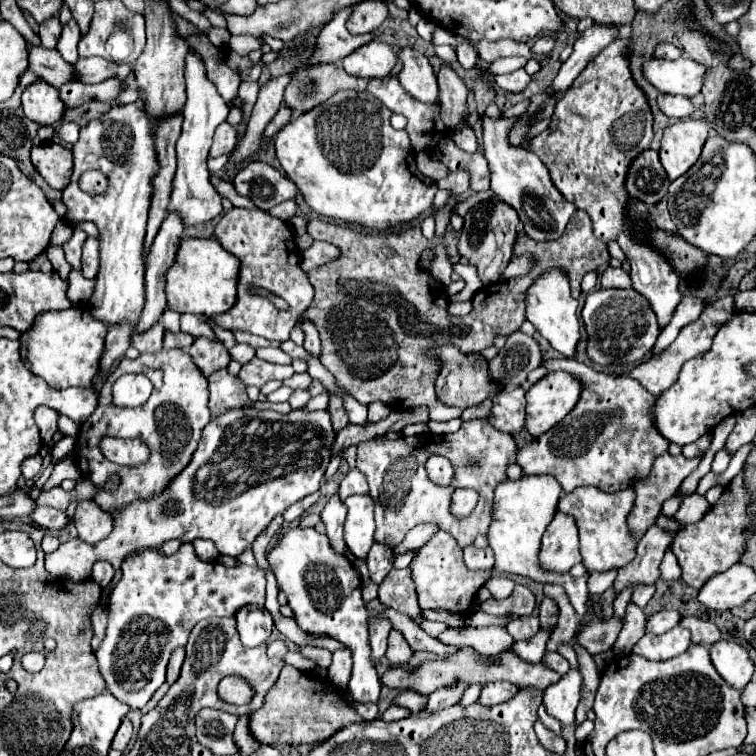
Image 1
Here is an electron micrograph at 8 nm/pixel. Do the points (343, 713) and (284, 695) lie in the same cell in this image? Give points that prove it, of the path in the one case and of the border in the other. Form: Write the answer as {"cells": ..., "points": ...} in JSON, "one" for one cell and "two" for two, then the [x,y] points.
{"cells":"one","points":[[313,707]]}

